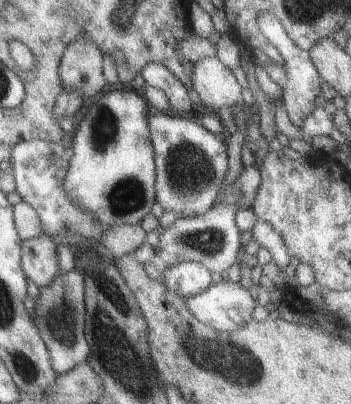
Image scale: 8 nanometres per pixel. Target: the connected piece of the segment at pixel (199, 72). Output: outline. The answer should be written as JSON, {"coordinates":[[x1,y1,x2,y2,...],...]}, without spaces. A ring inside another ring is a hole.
{"coordinates":[[215,56,194,61,191,66,190,80,193,91,199,95,207,112,216,113,217,109,221,109,225,113,241,99,241,86,235,80,231,70,227,69]]}

